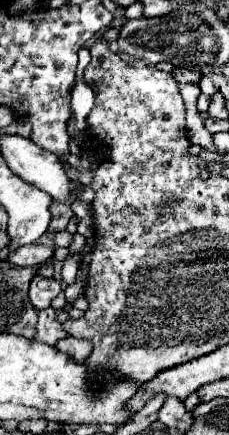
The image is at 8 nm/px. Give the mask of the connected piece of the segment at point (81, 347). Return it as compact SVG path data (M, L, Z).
M74 336L62 338L62 340L56 344L56 348L58 348L60 352L64 352L64 354L72 354L72 358L76 358L76 362L84 362L86 356L88 356L90 350L92 350L90 342L80 340L80 338L74 338Z

